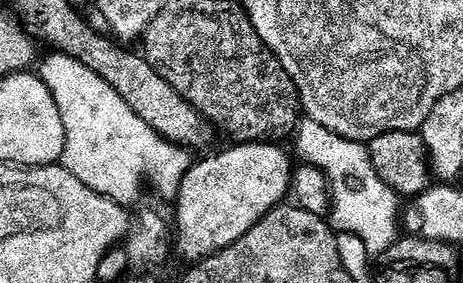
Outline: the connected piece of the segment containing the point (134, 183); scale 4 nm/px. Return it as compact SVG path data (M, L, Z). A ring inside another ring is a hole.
M55 52L52 54L53 56L49 57L45 62L43 60L40 63L39 69L41 68L41 70L39 70L39 76L43 79L46 87L48 87L50 93L52 94L64 126L65 142L61 159L62 167L64 167L73 176L79 178L79 180L83 182L84 185L87 185L89 189L95 190L96 193L107 197L109 200L124 208L134 207L142 199L142 196L144 195L144 193L142 193L143 186L146 180L151 180L157 186L166 185L169 187L169 190L177 187L178 184L181 183L181 179L187 171L187 165L191 160L191 157L189 157L190 153L180 145L170 143L169 141L163 139L162 136L158 135L157 132L151 130L145 122L135 115L135 113L130 109L129 104L121 98L120 94L114 90L109 83L102 79L98 72L94 72L94 70L88 65L82 63L76 57L70 56L68 53Z

